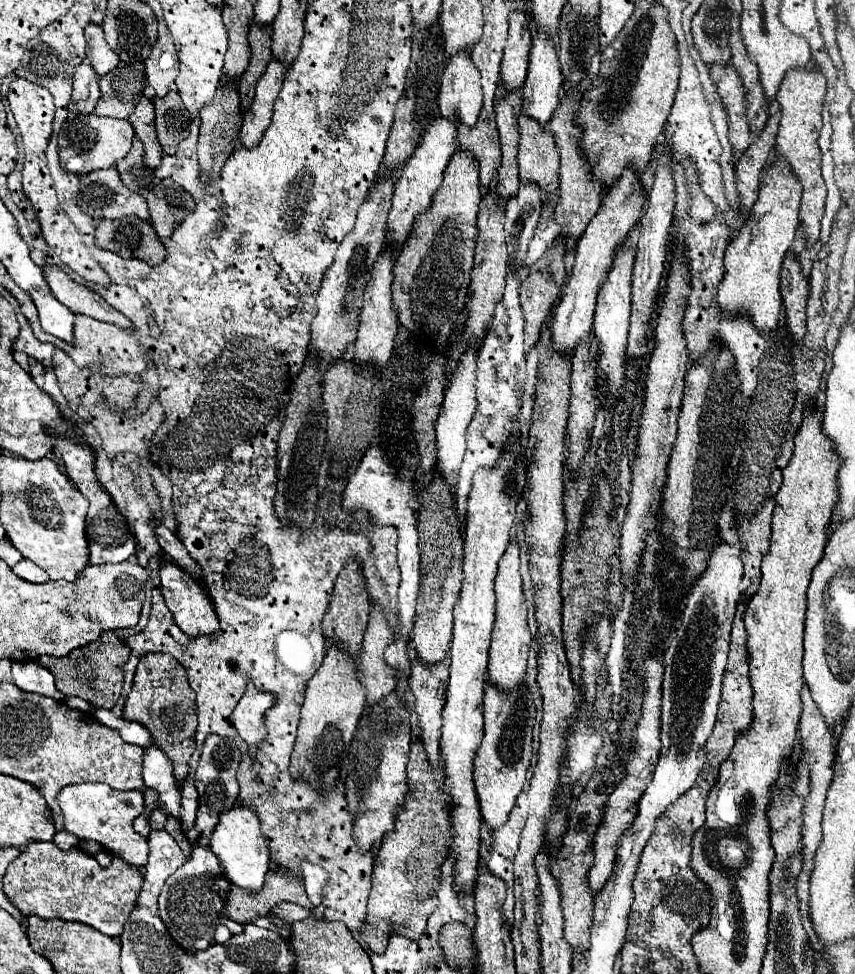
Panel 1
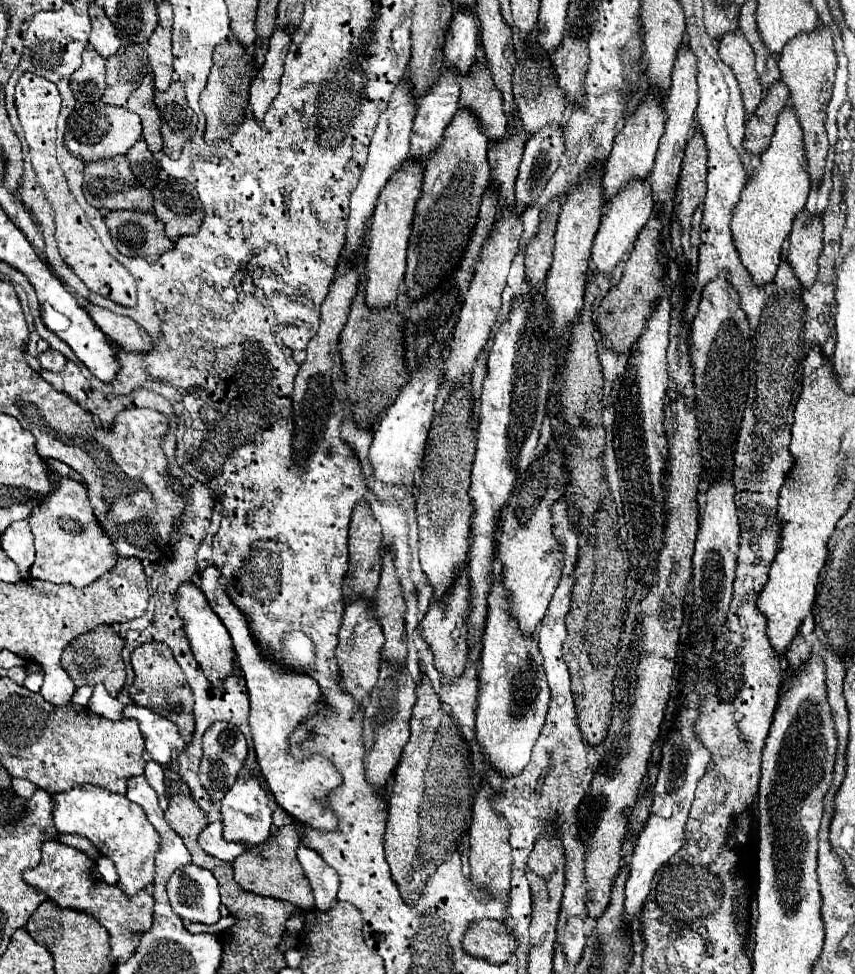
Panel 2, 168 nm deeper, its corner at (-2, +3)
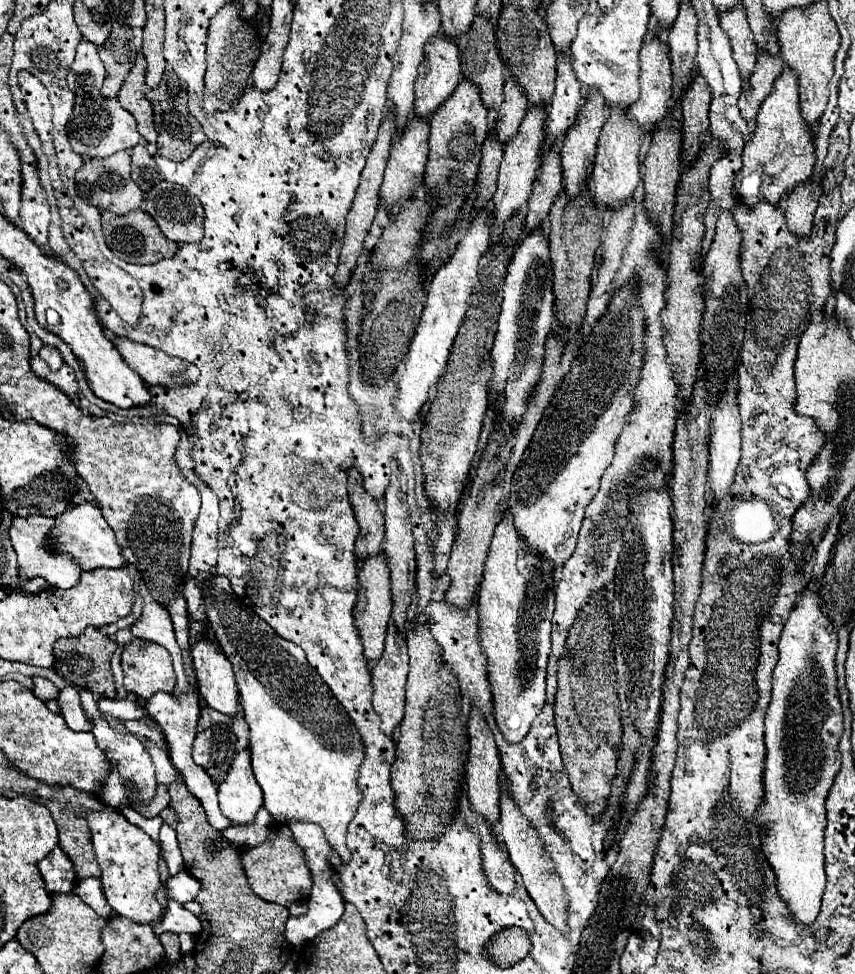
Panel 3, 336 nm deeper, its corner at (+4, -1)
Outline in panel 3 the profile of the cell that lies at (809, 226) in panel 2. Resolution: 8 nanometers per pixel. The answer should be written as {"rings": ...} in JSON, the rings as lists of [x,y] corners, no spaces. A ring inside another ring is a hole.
{"rings":[[[803,183],[803,187],[799,187],[799,191],[793,191],[787,199],[785,199],[785,223],[787,229],[801,237],[801,239],[809,239],[811,229],[813,229],[813,213],[817,209],[817,201],[821,197],[821,185],[819,183]]]}

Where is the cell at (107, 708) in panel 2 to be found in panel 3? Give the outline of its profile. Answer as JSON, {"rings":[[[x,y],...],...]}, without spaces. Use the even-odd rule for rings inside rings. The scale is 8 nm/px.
{"rings":[[[99,697],[97,699],[97,707],[99,711],[105,715],[105,717],[111,717],[111,719],[117,719],[117,721],[129,721],[129,719],[141,719],[145,713],[143,713],[143,707],[133,701],[133,699],[105,699],[105,697]]]}

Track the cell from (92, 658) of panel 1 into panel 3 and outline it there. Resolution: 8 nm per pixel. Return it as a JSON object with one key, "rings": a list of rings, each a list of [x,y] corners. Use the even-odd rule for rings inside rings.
{"rings":[[[87,627],[85,633],[69,639],[59,639],[55,643],[55,657],[57,657],[57,671],[61,677],[73,685],[81,685],[91,689],[95,695],[113,699],[115,697],[115,683],[111,673],[111,655],[117,649],[117,643],[107,639],[97,627]]]}

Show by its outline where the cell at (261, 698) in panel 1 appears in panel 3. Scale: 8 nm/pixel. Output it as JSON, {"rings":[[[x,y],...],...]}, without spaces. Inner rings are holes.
{"rings":[[[211,575],[207,581],[203,581],[201,591],[205,591],[205,613],[215,633],[215,639],[219,641],[237,675],[241,707],[251,731],[249,747],[253,773],[265,795],[263,807],[275,821],[281,823],[299,821],[321,825],[329,845],[339,853],[341,861],[347,861],[349,851],[345,847],[345,833],[361,801],[361,791],[355,783],[355,775],[359,763],[363,761],[363,745],[355,725],[347,717],[341,703],[327,689],[323,679],[309,667],[303,651],[295,643],[281,639],[259,615],[243,605],[235,597],[225,577]]]}

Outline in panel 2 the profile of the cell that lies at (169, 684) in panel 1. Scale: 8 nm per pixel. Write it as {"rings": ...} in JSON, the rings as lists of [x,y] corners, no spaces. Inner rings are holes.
{"rings":[[[145,643],[131,653],[131,665],[135,671],[135,681],[129,687],[131,701],[135,705],[155,711],[157,715],[165,715],[167,719],[171,719],[179,727],[179,733],[185,739],[185,743],[189,743],[193,737],[193,731],[195,731],[193,695],[191,695],[191,687],[187,685],[181,667],[173,659],[173,653],[169,651],[169,647],[165,647],[163,643]]]}

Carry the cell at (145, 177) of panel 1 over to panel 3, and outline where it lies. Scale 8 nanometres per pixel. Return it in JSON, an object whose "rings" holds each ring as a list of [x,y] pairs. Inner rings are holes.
{"rings":[[[143,145],[131,149],[131,179],[147,193],[155,183],[159,183],[159,169],[155,159]]]}

